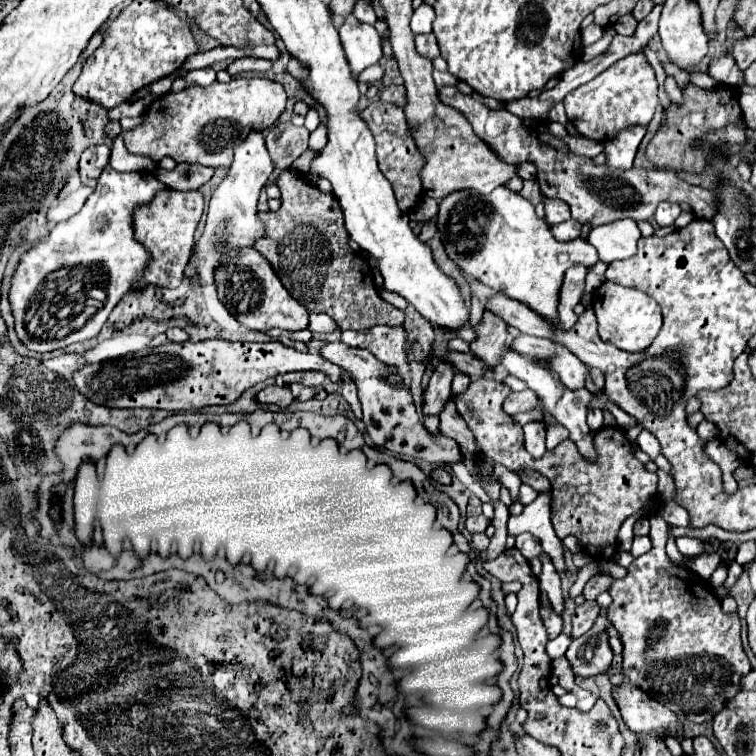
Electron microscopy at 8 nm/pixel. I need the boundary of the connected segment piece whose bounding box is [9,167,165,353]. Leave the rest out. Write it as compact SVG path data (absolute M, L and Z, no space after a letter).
M105 167L97 179L95 193L85 201L83 209L71 219L57 223L47 241L35 245L21 257L13 275L9 301L15 315L17 335L31 351L55 351L99 335L111 309L135 283L141 281L145 267L151 263L151 253L135 239L133 211L137 205L149 205L161 189L165 189L165 185L153 173L119 173Z

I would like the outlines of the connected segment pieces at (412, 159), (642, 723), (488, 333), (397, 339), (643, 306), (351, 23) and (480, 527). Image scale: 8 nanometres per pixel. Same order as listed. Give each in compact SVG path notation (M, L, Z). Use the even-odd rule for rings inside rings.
M373 101L367 109L363 109L361 119L367 123L369 131L375 137L377 143L377 161L383 171L383 175L389 179L395 191L395 199L401 211L409 211L421 197L423 197L423 183L421 183L421 169L425 165L425 157L421 155L415 137L413 137L413 127L407 123L405 111L399 109L397 105L383 103L383 101Z
M621 685L621 687L613 689L613 699L617 701L623 721L627 723L627 727L631 731L635 731L635 733L665 733L665 731L677 729L677 737L683 735L683 725L677 721L677 715L673 711L669 711L667 707L663 707L659 701L651 699L647 693L639 691L639 687Z
M489 309L483 311L483 319L473 327L477 337L471 341L471 351L483 359L487 365L495 367L499 363L499 355L503 353L503 347L509 343L509 325L499 319Z
M375 325L363 331L341 333L341 343L345 343L347 347L369 349L379 361L395 365L399 371L407 369L407 353L405 353L407 342L407 331L403 325L399 327Z
M605 281L599 289L593 291L593 311L599 323L599 337L605 343L619 347L621 351L633 353L647 349L663 325L659 305L649 295L637 289L615 285L611 281Z
M349 15L343 21L343 25L339 27L339 37L341 37L341 45L345 49L351 73L355 77L363 69L379 63L379 59L383 57L381 37L375 31L375 27L357 21L353 15Z
M477 515L477 517L467 517L465 527L467 527L467 531L471 531L471 533L483 533L489 523L491 523L491 521L489 521L485 515Z

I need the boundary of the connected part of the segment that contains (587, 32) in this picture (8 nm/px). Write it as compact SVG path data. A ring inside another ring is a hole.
M590 24L588 27L581 31L581 41L583 46L589 46L598 41L604 34L605 27Z

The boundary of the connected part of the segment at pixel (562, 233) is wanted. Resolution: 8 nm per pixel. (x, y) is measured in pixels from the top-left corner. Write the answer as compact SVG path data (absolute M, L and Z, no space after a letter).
M575 219L563 221L559 225L549 225L549 227L551 227L551 233L557 241L571 241L571 239L579 237L579 231L581 231L581 225L575 223Z

